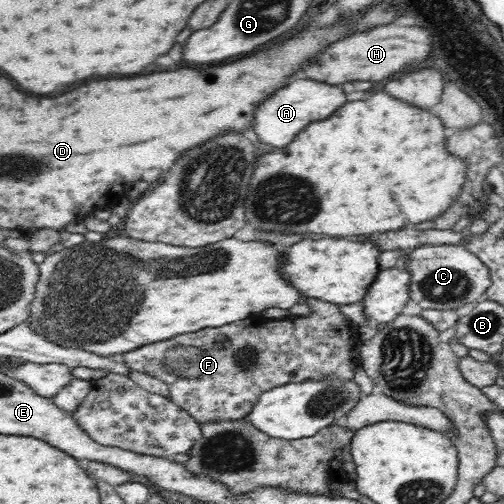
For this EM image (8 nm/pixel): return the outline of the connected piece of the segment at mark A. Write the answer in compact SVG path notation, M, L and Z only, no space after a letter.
M294 80L290 86L280 88L274 96L270 96L266 102L262 102L256 108L256 118L254 118L254 132L258 134L260 142L270 144L274 148L282 148L290 144L304 126L330 118L340 106L344 106L346 94L341 86L332 86L324 82L314 82L314 80Z

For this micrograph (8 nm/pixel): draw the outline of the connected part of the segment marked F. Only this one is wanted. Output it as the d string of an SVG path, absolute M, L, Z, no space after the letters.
M306 298L305 303L310 311L302 317L290 314L283 320L266 320L252 316L220 328L197 330L168 340L153 342L124 353L120 358L131 370L148 373L167 383L169 397L198 422L242 420L252 410L260 395L267 390L304 381L352 381L355 376L354 370L362 367L359 356L362 338L359 328L342 313L341 305L317 298Z

